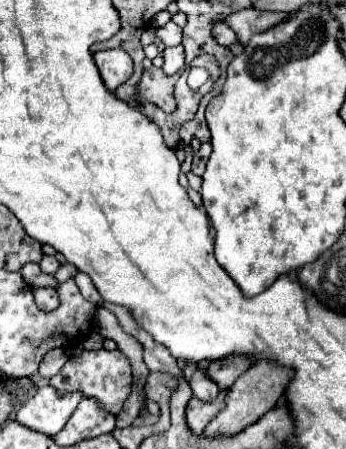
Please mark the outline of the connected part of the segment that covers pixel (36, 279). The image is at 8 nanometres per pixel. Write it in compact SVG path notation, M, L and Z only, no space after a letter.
M29 263L29 265L25 265L25 267L21 269L21 275L23 275L23 279L25 279L31 287L53 287L53 289L59 287L57 279L55 279L53 275L45 275L45 273L41 273L41 269L39 269L37 263Z

